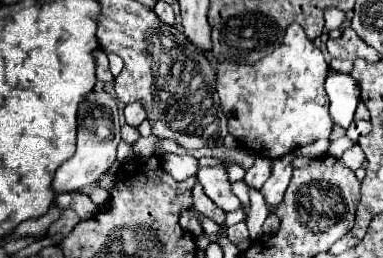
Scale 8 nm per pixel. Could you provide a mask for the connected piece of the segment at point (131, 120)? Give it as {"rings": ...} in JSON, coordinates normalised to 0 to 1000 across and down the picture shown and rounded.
{"rings":[[[334,403],[329,419],[324,419],[324,457],[329,457],[329,481],[334,488],[345,488],[345,496],[360,496],[376,465],[381,465],[381,434],[376,434],[376,419],[366,411],[366,403]]]}

